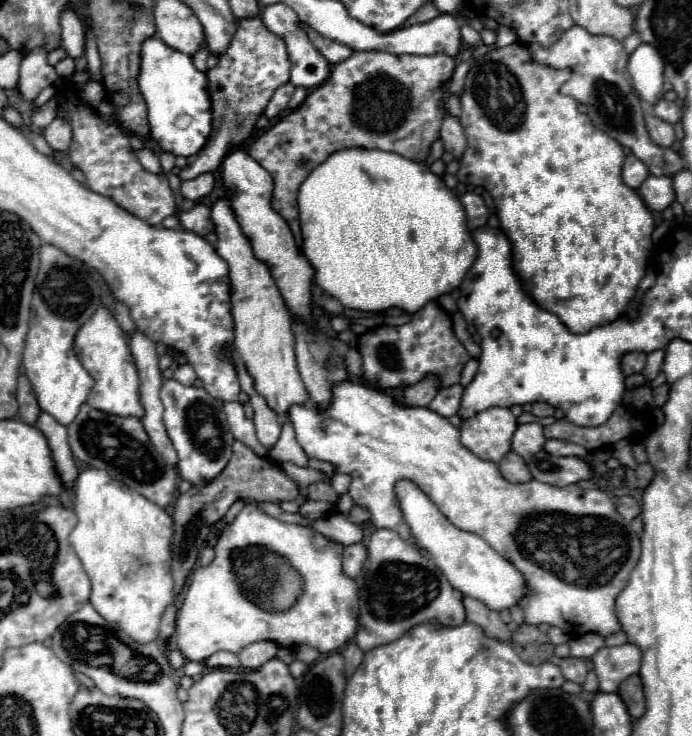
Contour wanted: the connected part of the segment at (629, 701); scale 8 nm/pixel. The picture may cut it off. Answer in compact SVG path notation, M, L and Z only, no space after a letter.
M634 674L626 682L622 682L620 688L618 688L618 694L626 702L628 712L630 712L630 716L634 720L638 720L638 718L644 716L644 712L646 712L646 700L644 700L644 690L642 690L642 682L640 682L638 674Z

